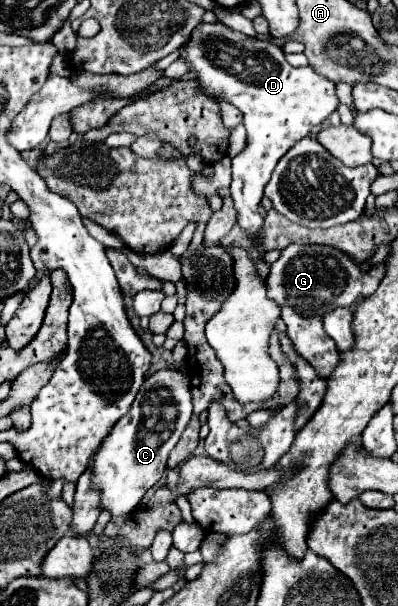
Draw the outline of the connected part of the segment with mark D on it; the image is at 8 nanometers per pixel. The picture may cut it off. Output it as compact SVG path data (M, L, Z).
M200 22L184 46L182 56L198 72L202 92L212 98L224 98L240 108L248 132L246 148L232 158L232 184L230 192L238 210L238 224L246 230L248 238L258 246L262 242L264 218L258 214L264 186L268 184L278 160L314 126L328 120L338 110L336 84L316 74L310 66L294 68L286 62L282 48L266 40L250 38L220 22Z

